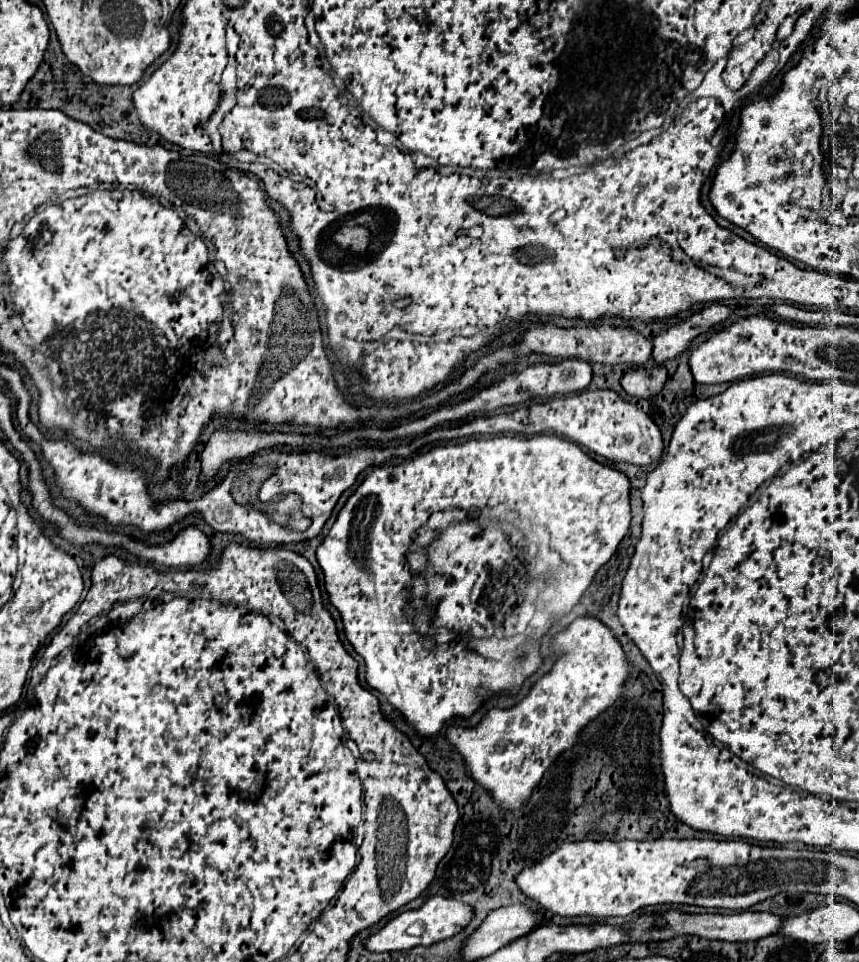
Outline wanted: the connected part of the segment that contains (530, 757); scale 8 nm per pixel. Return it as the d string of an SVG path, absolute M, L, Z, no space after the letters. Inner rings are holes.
M592 616L576 618L570 624L570 628L556 634L552 650L562 652L562 656L554 664L552 672L542 676L542 680L538 680L532 686L530 694L524 696L516 706L512 706L508 710L492 708L476 728L450 726L448 734L446 734L448 742L464 756L472 778L480 786L486 786L502 808L520 810L526 804L528 796L538 786L546 768L552 766L552 762L558 758L558 754L562 750L574 746L582 726L586 726L590 720L600 716L606 708L610 708L616 702L616 698L620 696L624 682L628 678L630 664L628 664L628 656L622 650L620 642L600 620L596 620Z

